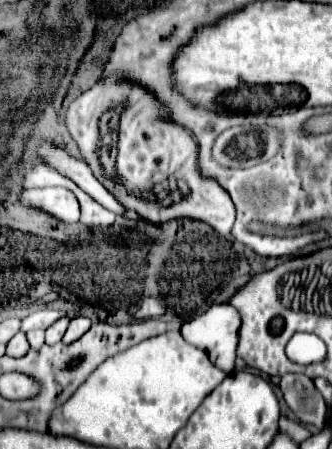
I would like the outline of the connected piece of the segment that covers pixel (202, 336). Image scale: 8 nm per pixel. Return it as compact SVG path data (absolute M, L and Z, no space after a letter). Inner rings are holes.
M229 303L213 305L201 315L195 315L183 325L183 339L203 351L207 351L211 363L221 371L231 373L235 369L237 343L241 319L239 311Z

